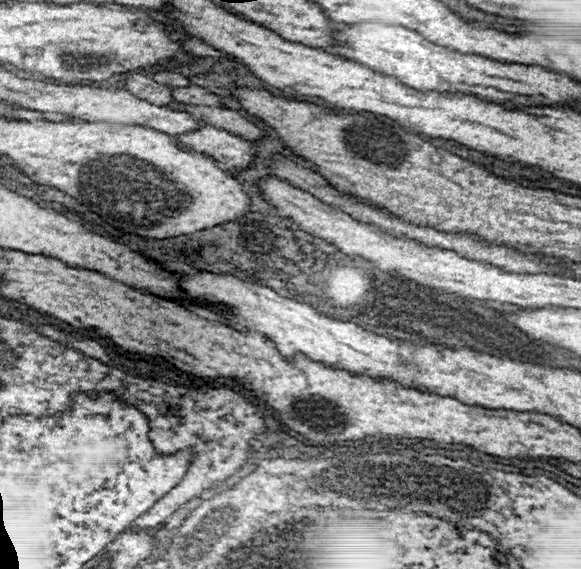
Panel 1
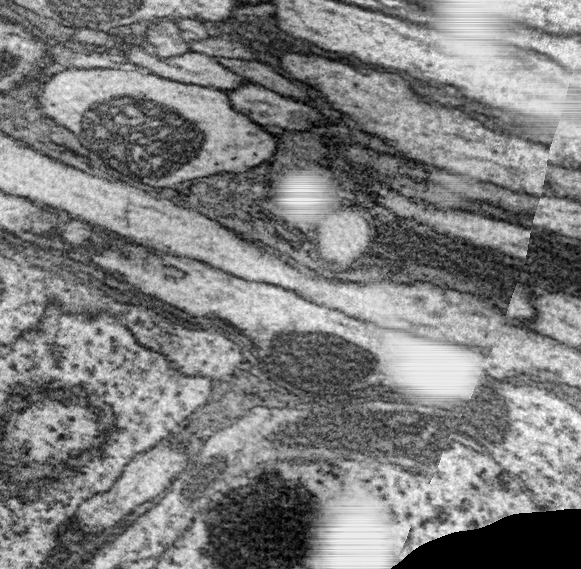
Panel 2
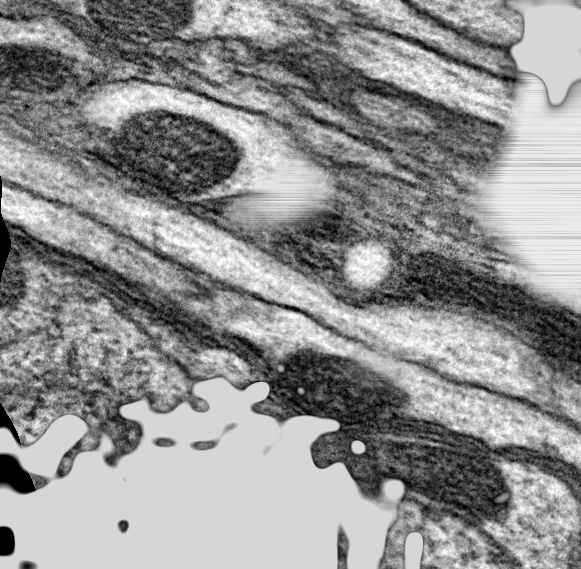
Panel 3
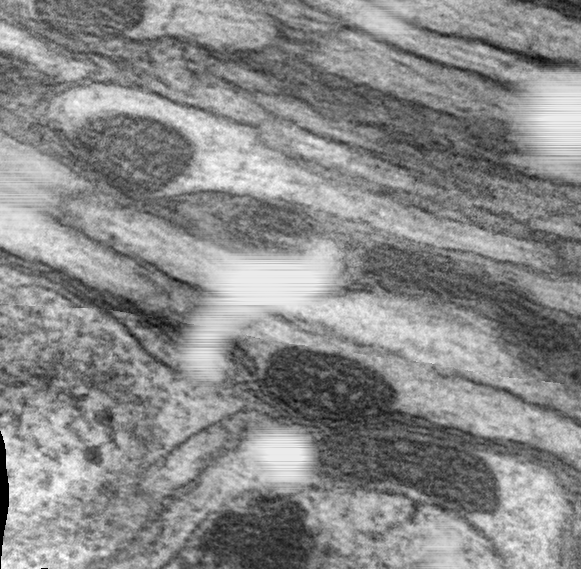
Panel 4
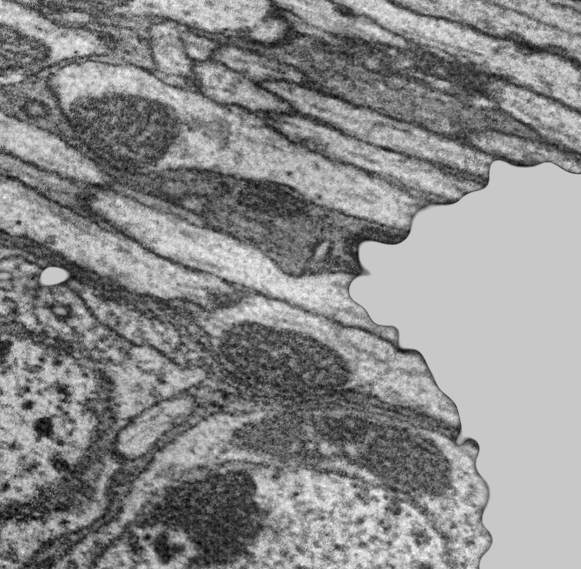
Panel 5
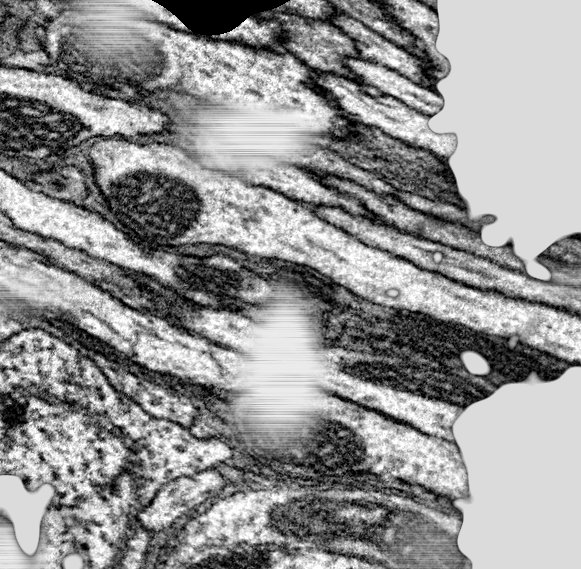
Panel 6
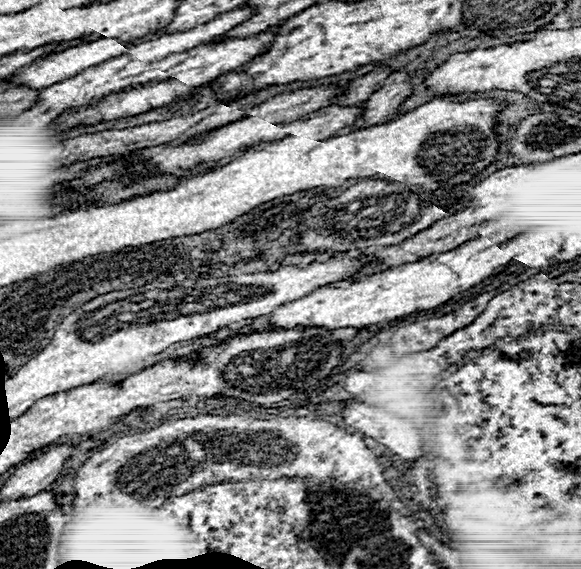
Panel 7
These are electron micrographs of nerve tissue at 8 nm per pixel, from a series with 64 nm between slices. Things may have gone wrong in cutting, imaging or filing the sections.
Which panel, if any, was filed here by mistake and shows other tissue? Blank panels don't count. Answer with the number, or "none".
none

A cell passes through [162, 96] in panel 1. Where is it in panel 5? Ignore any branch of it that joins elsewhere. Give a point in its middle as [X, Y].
[164, 38]

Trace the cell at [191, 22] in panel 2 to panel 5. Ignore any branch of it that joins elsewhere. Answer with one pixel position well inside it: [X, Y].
[199, 48]

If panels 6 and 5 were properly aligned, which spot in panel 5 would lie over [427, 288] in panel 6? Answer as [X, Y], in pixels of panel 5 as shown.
[404, 204]

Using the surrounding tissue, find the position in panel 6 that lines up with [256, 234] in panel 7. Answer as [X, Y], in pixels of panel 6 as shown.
[331, 306]

